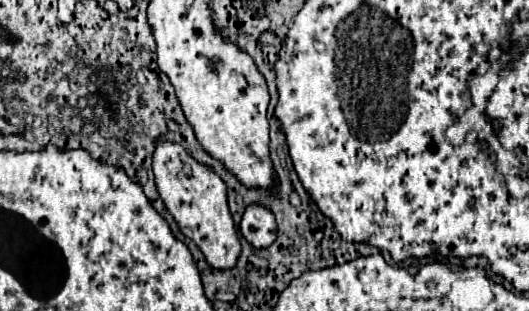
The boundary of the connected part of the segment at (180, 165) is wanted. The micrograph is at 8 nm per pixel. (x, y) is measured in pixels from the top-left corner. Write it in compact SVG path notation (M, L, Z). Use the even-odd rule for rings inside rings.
M160 141L154 151L152 171L156 177L158 193L174 217L180 231L190 237L198 249L204 253L206 263L212 269L232 269L240 257L240 241L234 229L232 215L226 203L226 185L224 181L206 165L196 163L182 145Z

